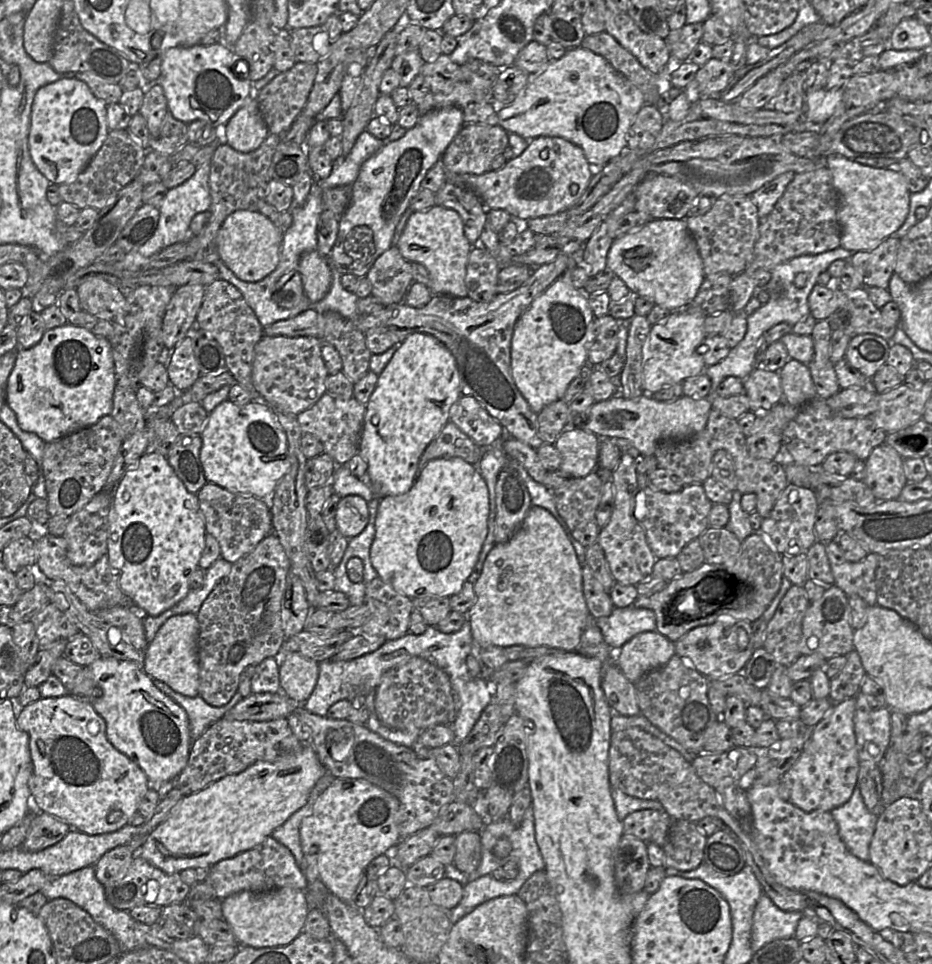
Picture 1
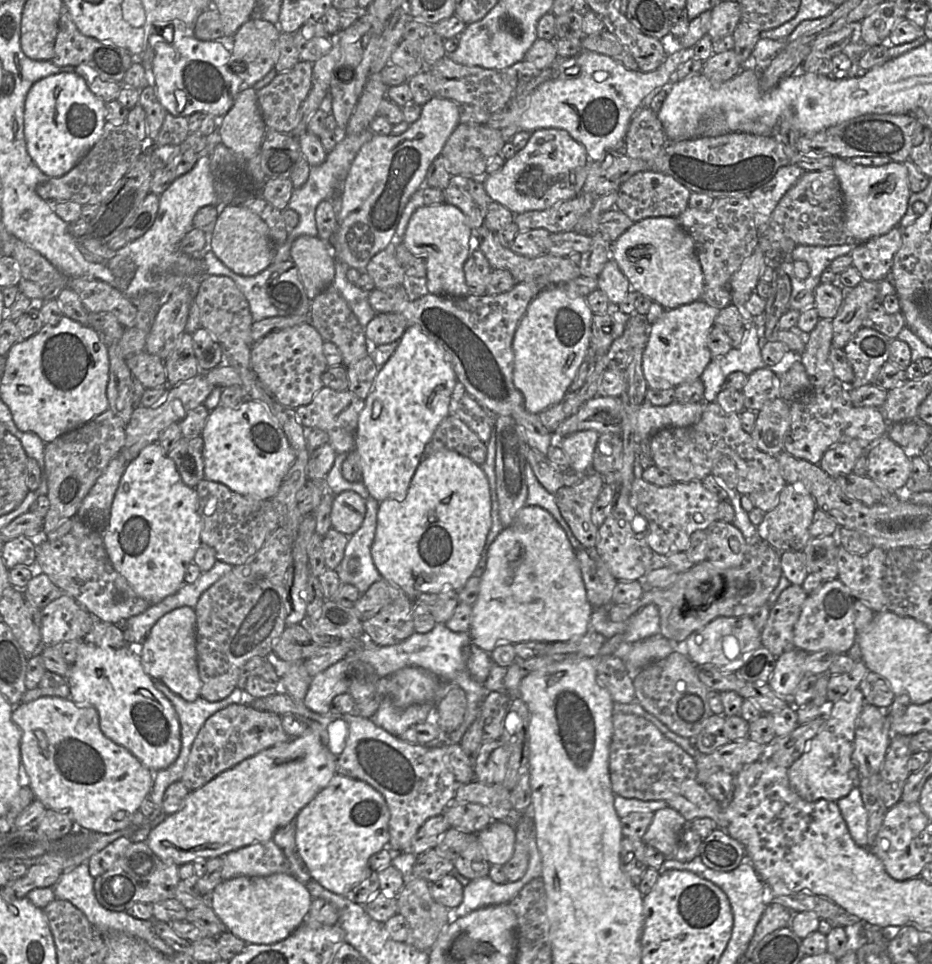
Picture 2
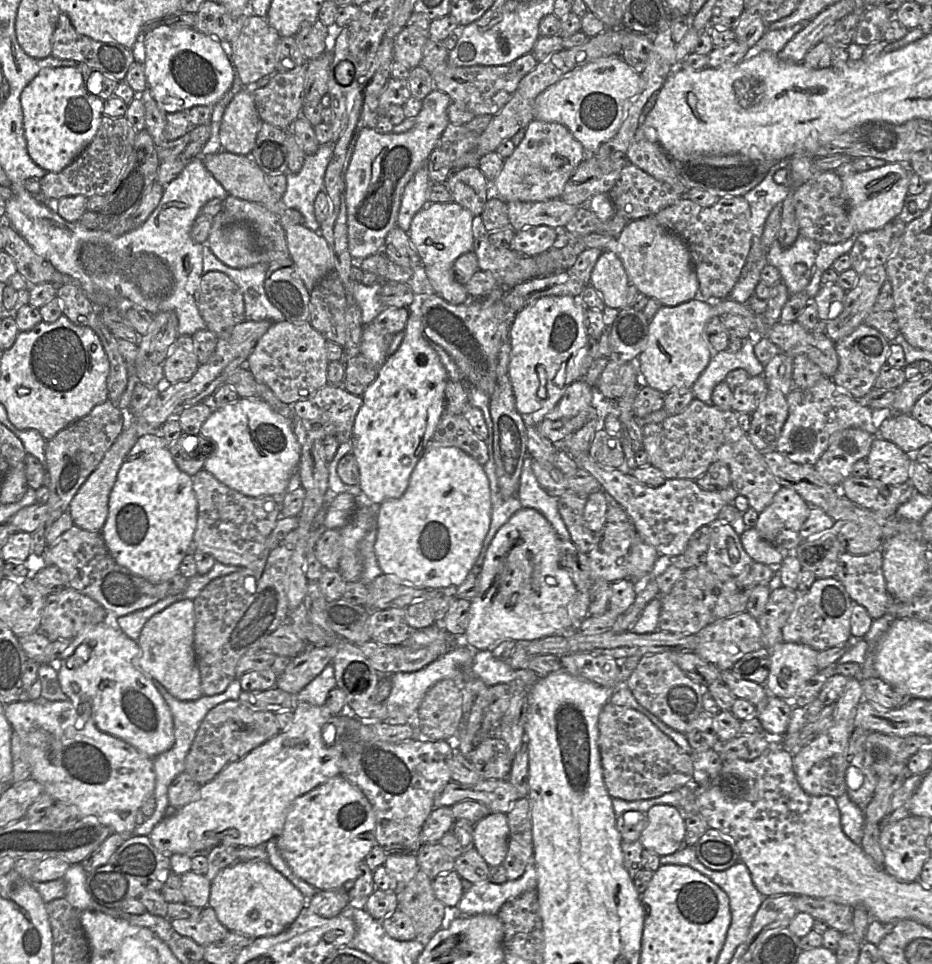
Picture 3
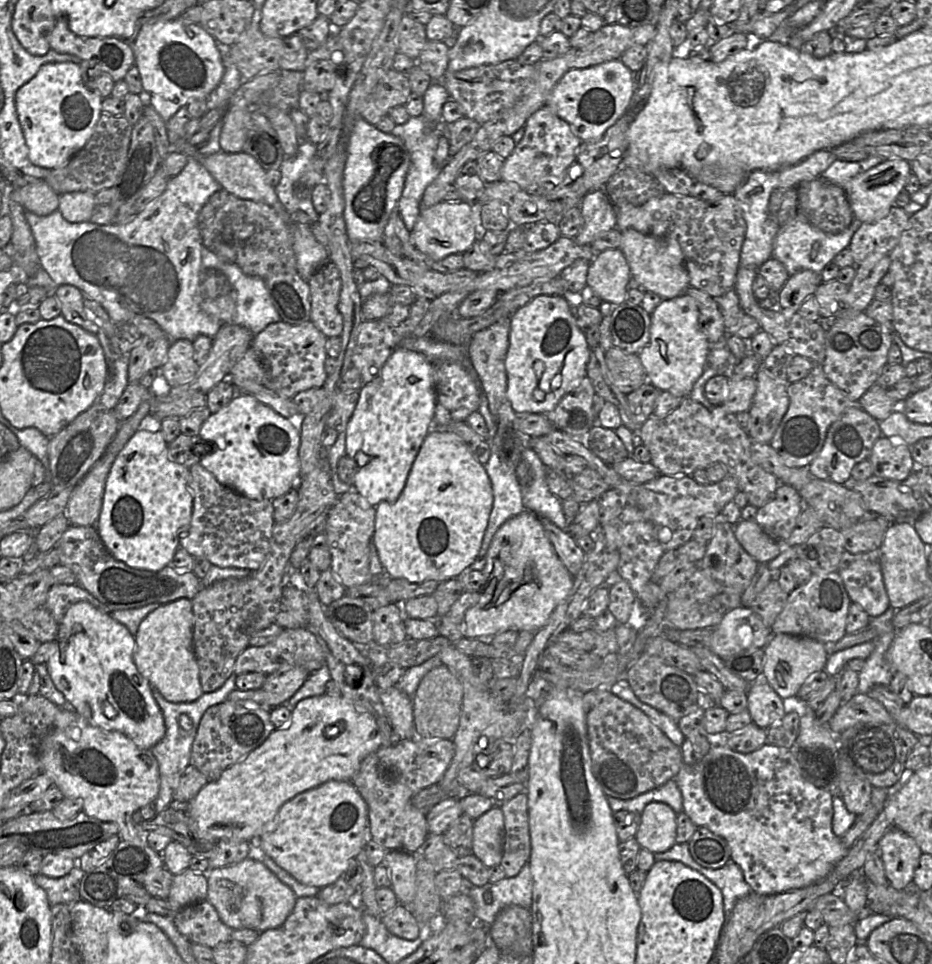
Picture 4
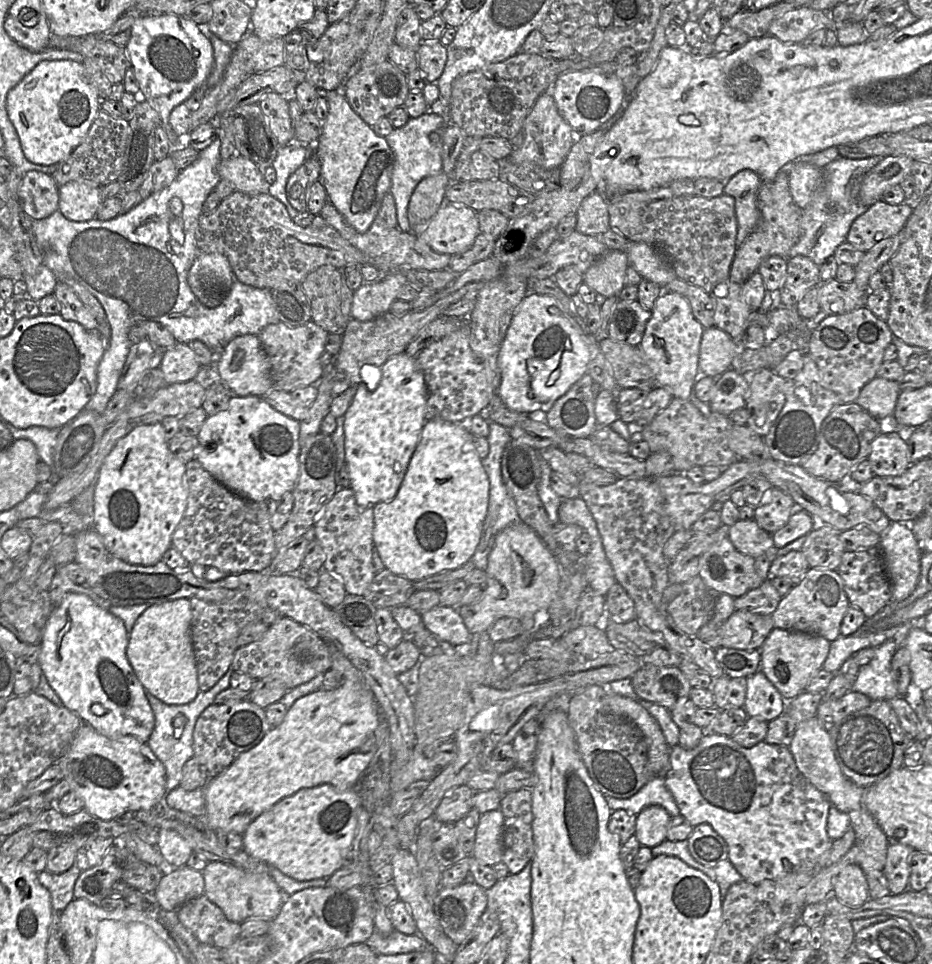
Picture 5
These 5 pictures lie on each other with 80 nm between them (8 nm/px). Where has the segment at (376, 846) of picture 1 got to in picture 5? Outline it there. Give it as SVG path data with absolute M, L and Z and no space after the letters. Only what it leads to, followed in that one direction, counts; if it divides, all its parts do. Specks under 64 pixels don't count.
M330 784L302 788L278 801L250 823L242 835L243 850L295 880L328 879L343 866L343 858L351 850L358 808L359 798L353 790L338 790Z

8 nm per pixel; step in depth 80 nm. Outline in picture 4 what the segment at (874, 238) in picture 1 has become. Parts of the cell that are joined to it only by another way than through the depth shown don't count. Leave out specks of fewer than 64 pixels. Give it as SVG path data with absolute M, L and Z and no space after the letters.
M891 158L885 159L879 165L853 177L845 188L853 217L861 223L873 223L886 217L895 205L898 194L904 190L911 173L912 170L908 161Z

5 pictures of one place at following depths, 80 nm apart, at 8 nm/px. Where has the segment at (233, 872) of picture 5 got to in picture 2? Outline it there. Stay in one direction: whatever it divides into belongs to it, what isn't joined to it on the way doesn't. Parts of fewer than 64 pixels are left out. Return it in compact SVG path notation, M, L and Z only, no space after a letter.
M277 873L222 880L211 893L211 908L228 931L246 944L274 944L287 938L305 922L312 900L306 887L293 875Z

